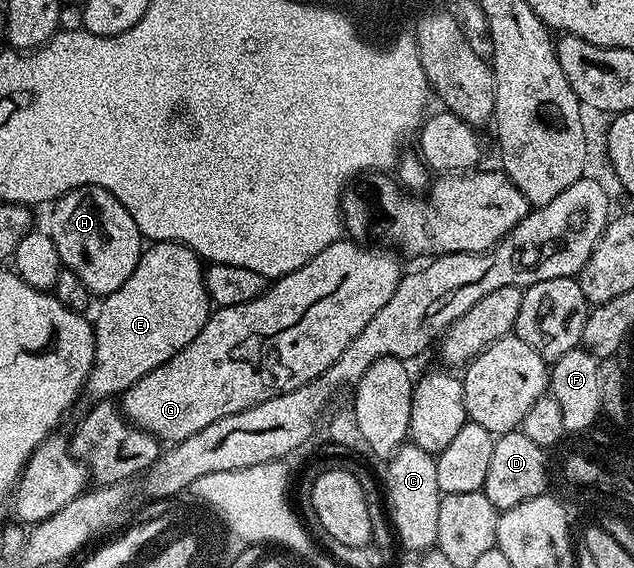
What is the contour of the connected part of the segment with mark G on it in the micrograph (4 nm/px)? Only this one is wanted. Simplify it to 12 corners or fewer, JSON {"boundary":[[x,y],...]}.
{"boundary":[[324,246],[120,397],[177,442],[321,376],[396,294]]}

